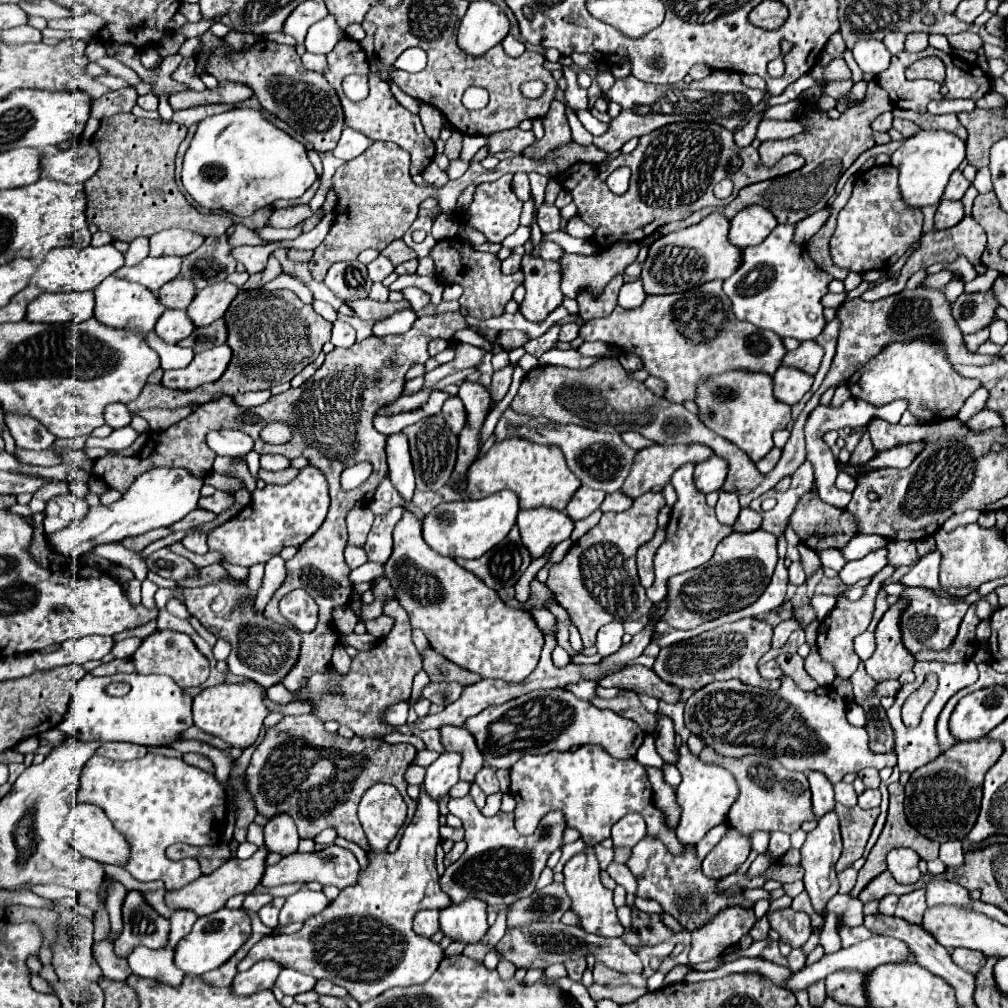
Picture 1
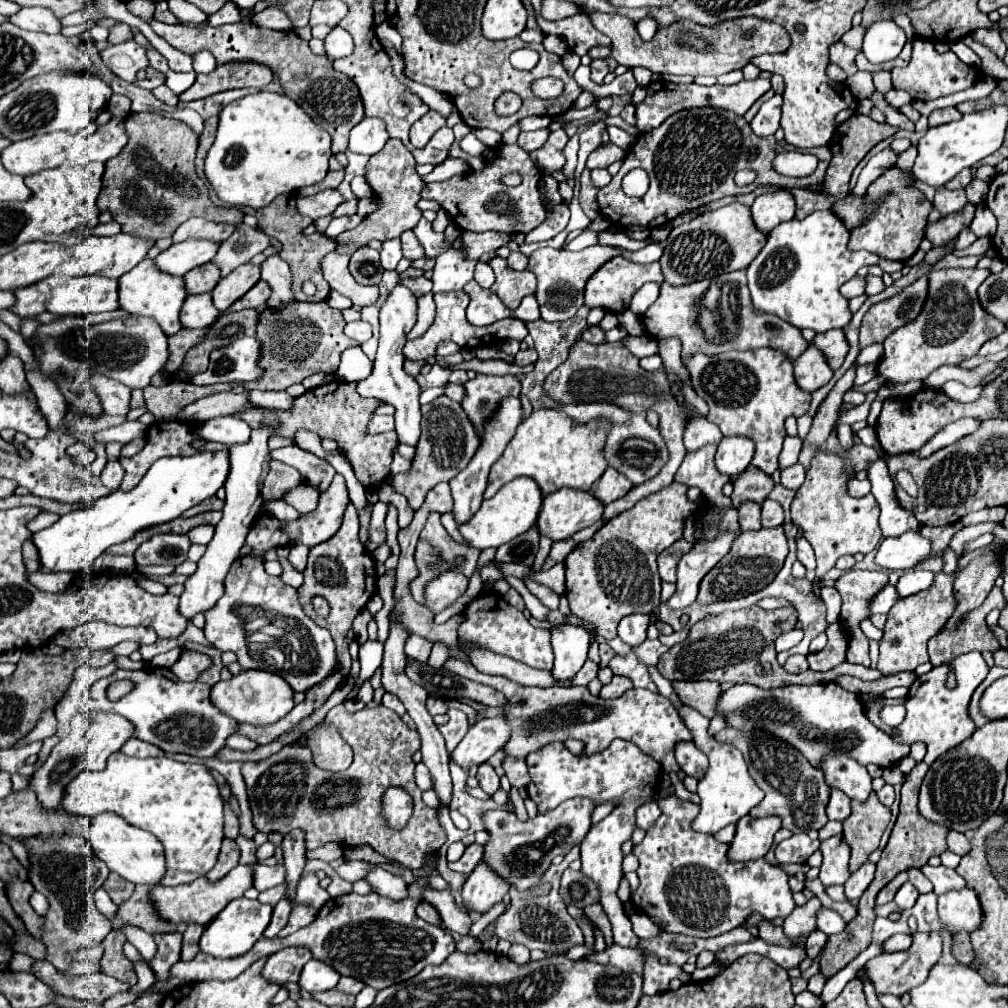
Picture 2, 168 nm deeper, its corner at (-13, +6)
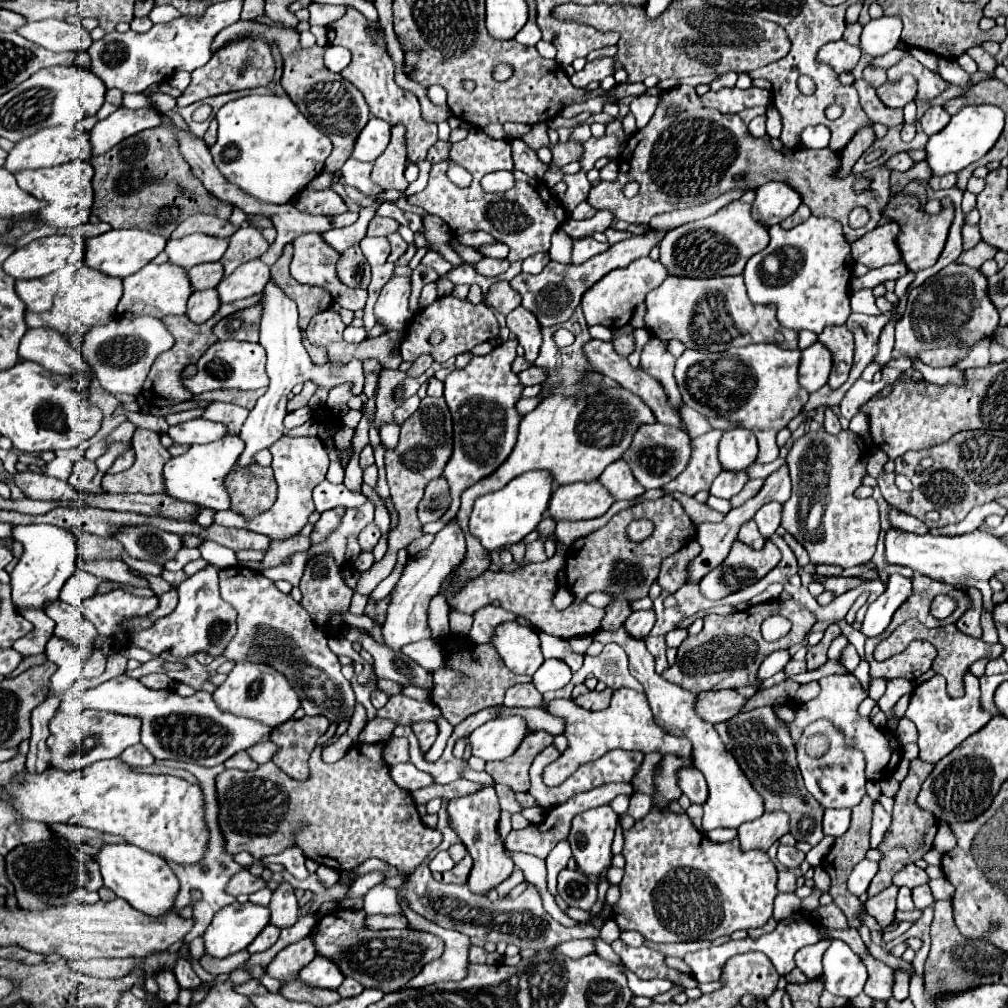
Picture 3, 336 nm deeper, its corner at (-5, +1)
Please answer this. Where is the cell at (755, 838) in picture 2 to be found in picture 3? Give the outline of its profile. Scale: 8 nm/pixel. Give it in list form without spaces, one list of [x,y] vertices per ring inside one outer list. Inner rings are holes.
[[[776,811],[776,813],[764,813],[754,821],[742,823],[738,827],[738,841],[742,851],[750,849],[768,851],[768,847],[786,833],[788,833],[788,815]]]

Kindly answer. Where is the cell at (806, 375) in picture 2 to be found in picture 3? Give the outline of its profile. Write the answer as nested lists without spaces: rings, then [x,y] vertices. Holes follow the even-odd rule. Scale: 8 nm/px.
[[[814,343],[812,347],[802,351],[800,367],[798,367],[798,383],[808,391],[818,391],[826,385],[832,367],[830,351],[822,343]]]

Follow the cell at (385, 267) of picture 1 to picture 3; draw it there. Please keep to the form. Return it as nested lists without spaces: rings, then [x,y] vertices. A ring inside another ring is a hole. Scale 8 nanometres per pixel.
[[[364,237],[360,241],[360,247],[372,267],[386,263],[386,259],[390,255],[390,243],[386,237]]]

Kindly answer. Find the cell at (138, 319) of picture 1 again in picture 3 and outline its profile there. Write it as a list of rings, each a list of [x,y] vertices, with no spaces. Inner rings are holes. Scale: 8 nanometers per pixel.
[[[148,263],[138,273],[124,277],[122,283],[124,283],[124,295],[122,295],[118,309],[116,309],[118,315],[122,315],[122,317],[150,315],[150,317],[162,319],[166,315],[184,315],[186,301],[192,293],[186,271],[182,271],[180,267],[172,267],[168,263],[164,263],[164,265]]]

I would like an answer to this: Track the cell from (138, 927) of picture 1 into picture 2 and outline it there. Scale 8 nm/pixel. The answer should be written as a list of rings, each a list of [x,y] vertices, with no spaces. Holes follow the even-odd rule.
[[[158,934],[156,940],[156,954],[150,960],[150,968],[156,976],[156,982],[164,982],[170,978],[170,968],[180,960],[180,946],[182,936],[180,934]]]

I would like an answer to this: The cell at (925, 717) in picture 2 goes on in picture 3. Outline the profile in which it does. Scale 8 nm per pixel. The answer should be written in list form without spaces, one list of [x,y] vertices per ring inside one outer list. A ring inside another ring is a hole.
[[[970,669],[964,675],[964,689],[966,689],[964,697],[960,697],[960,699],[948,697],[942,675],[934,675],[932,679],[914,687],[912,697],[910,697],[910,705],[906,709],[906,717],[918,729],[918,747],[920,747],[922,761],[938,763],[952,749],[956,749],[966,737],[970,737],[972,733],[982,729],[990,721],[992,715],[980,707],[978,677],[974,673],[970,673]]]

